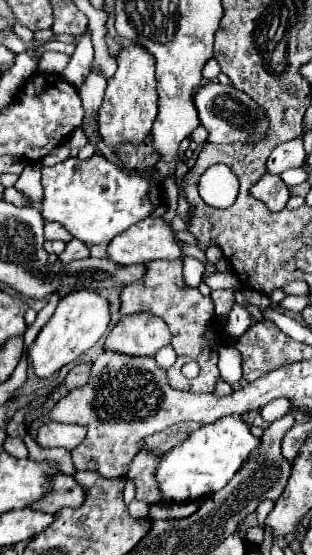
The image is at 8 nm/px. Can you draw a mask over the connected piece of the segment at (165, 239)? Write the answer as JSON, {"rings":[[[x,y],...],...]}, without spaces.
{"rings":[[[152,216],[130,226],[130,230],[126,230],[126,234],[118,234],[118,238],[112,238],[106,252],[112,262],[122,264],[122,266],[144,264],[150,260],[174,260],[174,258],[184,256],[180,244],[174,240],[172,228],[162,218],[152,218]]]}

